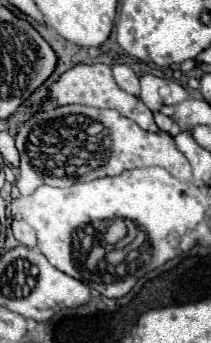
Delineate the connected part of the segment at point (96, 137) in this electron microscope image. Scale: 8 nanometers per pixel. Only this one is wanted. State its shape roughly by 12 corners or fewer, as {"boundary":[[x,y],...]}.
{"boundary":[[44,108],[18,128],[20,194],[192,168],[116,110]]}

